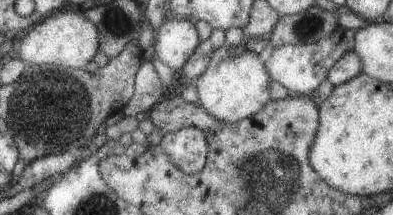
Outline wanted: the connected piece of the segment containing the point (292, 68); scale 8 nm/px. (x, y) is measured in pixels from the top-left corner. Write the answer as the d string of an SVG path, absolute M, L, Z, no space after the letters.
M337 27L333 33L322 37L315 43L299 45L286 43L286 45L274 47L265 65L272 80L283 86L289 95L304 96L312 93L312 91L320 85L320 81L326 77L328 69L331 69L332 65L335 65L336 61L338 61L344 53L352 50L353 39L350 31L347 32L344 28Z

